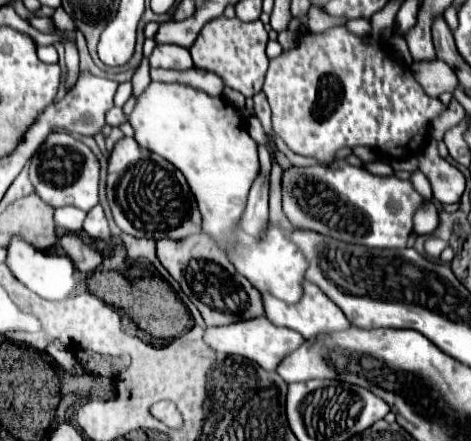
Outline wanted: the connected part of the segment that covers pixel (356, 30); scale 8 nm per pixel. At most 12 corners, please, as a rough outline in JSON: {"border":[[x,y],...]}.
{"border":[[364,18],[349,20],[345,26],[360,36],[368,35],[370,20]]}

